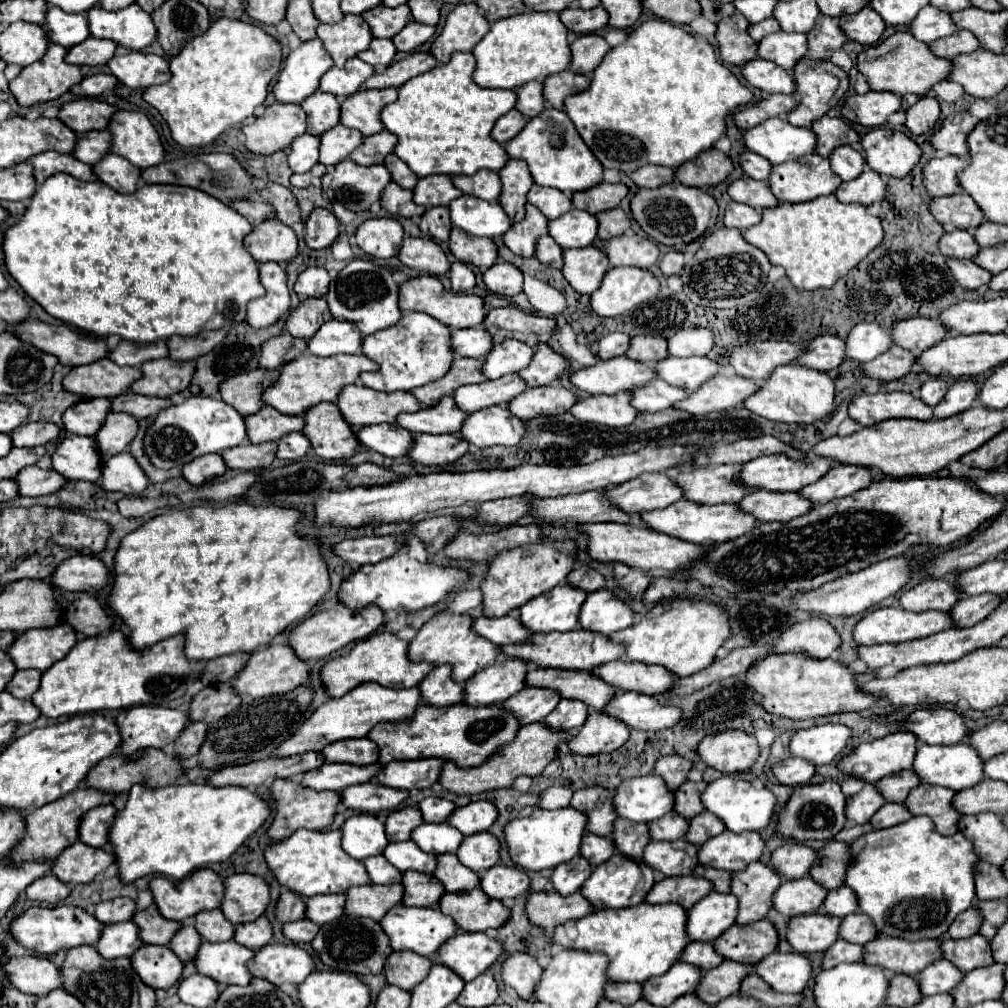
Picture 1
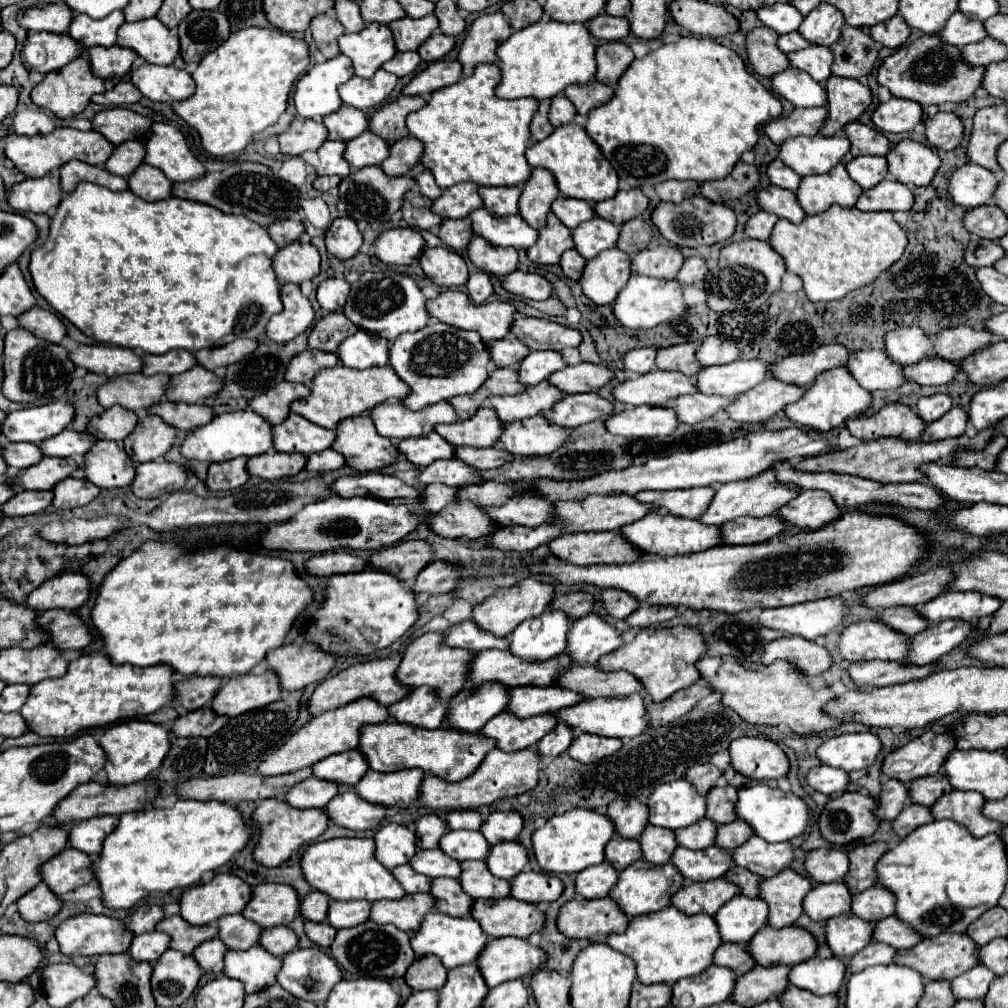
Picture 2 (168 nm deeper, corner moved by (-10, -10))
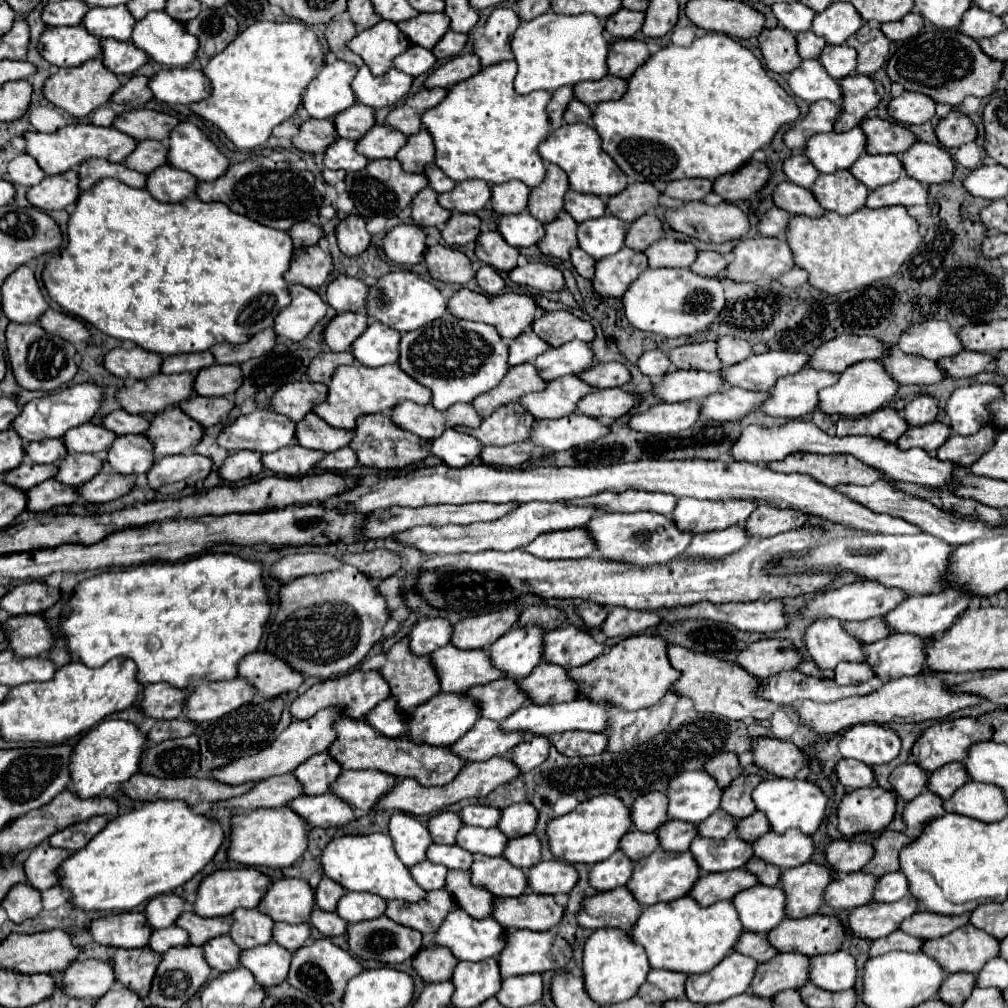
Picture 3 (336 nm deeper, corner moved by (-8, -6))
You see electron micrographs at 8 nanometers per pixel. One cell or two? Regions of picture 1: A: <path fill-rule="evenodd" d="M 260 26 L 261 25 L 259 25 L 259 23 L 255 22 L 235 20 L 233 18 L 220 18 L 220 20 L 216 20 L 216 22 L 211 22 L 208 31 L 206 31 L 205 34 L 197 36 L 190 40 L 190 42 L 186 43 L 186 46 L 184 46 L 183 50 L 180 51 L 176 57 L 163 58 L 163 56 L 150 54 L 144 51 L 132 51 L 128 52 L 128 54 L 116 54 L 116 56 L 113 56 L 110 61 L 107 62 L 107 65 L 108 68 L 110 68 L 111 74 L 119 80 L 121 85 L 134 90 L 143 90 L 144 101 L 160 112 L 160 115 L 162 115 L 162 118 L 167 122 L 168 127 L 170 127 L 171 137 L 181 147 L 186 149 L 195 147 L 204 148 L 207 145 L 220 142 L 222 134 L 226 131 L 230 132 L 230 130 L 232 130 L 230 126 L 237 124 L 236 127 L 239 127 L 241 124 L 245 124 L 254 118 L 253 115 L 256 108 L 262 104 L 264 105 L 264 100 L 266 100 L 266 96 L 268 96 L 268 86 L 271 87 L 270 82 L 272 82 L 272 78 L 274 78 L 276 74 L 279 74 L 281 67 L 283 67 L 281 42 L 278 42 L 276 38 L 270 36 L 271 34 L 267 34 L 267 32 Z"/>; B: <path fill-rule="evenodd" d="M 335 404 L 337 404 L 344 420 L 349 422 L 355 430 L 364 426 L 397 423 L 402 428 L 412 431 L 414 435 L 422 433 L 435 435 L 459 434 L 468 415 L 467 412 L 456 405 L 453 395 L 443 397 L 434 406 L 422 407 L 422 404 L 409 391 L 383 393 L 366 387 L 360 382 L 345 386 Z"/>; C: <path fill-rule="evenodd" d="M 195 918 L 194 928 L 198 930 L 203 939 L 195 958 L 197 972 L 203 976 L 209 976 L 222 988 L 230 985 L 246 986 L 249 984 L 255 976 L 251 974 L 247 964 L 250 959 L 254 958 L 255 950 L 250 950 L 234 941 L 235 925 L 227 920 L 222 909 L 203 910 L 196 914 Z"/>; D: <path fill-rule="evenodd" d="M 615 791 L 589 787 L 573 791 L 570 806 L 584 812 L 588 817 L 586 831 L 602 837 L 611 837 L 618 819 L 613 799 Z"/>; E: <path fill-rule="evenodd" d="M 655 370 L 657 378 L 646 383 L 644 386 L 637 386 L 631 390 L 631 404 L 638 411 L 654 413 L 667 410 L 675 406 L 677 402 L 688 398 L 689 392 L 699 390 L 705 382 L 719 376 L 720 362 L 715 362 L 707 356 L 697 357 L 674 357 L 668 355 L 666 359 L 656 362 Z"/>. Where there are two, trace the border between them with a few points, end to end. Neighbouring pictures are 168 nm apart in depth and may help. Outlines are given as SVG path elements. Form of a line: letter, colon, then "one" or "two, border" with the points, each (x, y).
A: two, border (169, 58), (169, 80), (156, 85), (150, 85), (143, 90)
B: two, border (423, 407), (416, 411), (401, 413), (396, 419), (397, 422)
C: two, border (232, 939), (218, 942), (203, 941)
D: one
E: two, border (657, 378), (659, 377), (672, 385), (679, 386), (688, 393)

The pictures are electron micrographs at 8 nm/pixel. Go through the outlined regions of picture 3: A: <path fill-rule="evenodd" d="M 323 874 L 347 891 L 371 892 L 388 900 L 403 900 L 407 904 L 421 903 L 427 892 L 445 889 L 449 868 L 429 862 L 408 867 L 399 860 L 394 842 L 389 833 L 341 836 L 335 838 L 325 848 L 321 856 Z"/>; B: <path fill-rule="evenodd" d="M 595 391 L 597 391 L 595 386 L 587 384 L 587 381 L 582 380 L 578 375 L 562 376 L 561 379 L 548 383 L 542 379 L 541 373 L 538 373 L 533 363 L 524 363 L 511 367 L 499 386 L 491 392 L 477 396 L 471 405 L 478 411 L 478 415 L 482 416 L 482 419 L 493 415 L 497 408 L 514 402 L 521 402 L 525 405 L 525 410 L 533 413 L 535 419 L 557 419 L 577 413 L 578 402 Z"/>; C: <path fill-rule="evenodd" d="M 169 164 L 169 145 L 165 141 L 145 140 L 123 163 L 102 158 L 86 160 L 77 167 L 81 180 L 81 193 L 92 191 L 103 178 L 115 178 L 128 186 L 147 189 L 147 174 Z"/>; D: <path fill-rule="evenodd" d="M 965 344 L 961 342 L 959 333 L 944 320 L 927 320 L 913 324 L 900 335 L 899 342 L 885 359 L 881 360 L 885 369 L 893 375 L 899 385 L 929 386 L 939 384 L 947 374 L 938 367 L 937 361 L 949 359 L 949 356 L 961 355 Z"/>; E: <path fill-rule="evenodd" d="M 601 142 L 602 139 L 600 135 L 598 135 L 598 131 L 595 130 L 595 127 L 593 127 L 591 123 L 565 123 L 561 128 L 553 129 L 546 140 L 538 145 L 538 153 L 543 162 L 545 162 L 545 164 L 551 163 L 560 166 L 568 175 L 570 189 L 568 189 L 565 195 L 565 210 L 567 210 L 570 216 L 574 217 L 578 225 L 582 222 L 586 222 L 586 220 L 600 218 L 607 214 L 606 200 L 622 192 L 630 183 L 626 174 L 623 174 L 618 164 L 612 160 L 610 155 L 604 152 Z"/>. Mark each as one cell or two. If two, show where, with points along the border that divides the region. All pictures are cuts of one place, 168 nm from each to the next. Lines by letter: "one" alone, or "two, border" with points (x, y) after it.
A: two, border (409, 869), (413, 879), (427, 891)
B: two, border (549, 383), (543, 390), (525, 394), (520, 401)
C: two, border (122, 163), (134, 169), (146, 174)
D: two, border (896, 346), (906, 353), (923, 355), (927, 359), (933, 359), (936, 362)
E: two, border (570, 189), (584, 193), (593, 193), (605, 200)

